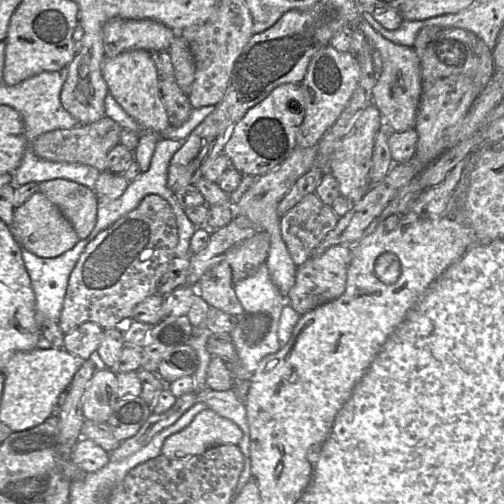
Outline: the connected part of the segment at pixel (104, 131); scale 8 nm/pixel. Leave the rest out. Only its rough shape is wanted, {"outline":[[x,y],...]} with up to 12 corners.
{"outline":[[104,116],[41,134],[41,159],[107,171],[122,129]]}

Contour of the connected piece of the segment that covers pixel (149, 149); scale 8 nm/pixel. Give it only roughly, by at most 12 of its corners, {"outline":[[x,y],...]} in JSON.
{"outline":[[145,50],[105,58],[110,93],[144,130],[134,159],[148,170],[171,126]]}

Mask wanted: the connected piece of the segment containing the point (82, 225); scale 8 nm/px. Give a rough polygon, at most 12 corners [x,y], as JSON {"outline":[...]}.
{"outline":[[57,178],[38,184],[80,240],[97,220],[97,194]]}

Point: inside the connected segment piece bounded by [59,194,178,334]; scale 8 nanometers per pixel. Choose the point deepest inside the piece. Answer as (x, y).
(118, 269)

